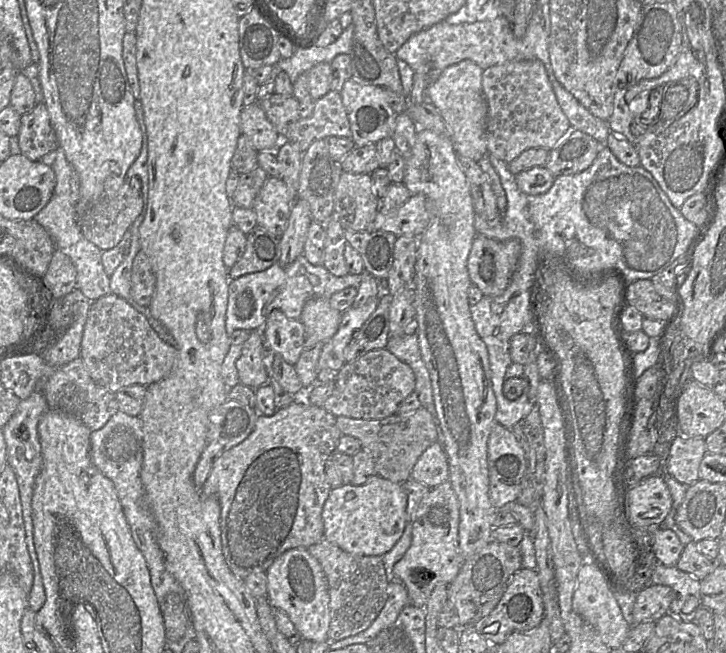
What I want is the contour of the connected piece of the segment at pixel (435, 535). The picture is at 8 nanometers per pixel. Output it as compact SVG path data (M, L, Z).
M451 482L430 488L413 515L411 544L393 567L394 577L400 579L407 590L409 605L424 608L437 584L449 585L458 575L464 561L458 544L458 526L459 503Z

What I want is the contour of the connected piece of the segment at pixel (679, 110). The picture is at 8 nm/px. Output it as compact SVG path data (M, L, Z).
M684 79L681 84L676 84L669 87L667 90L662 90L665 96L662 97L662 107L659 104L659 120L655 124L646 124L645 130L652 134L660 134L667 129L673 122L682 118L697 102L697 84L694 80Z

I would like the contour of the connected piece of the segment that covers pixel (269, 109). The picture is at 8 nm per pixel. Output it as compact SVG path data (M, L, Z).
M273 94L256 102L263 109L268 120L280 136L285 136L291 123L299 120L299 100L293 95Z

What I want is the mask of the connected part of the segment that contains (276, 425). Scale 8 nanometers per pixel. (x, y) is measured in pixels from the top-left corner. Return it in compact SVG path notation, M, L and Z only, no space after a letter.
M301 397L286 407L277 409L274 415L266 416L259 414L255 427L250 435L239 445L223 453L218 458L204 483L199 490L202 499L215 498L221 507L220 529L222 553L229 570L240 580L255 572L266 572L272 563L284 552L294 548L307 549L324 539L322 522L322 509L332 489L325 475L325 464L331 453L336 450L338 440L342 433L336 424L336 417L323 407L317 407L308 403Z

